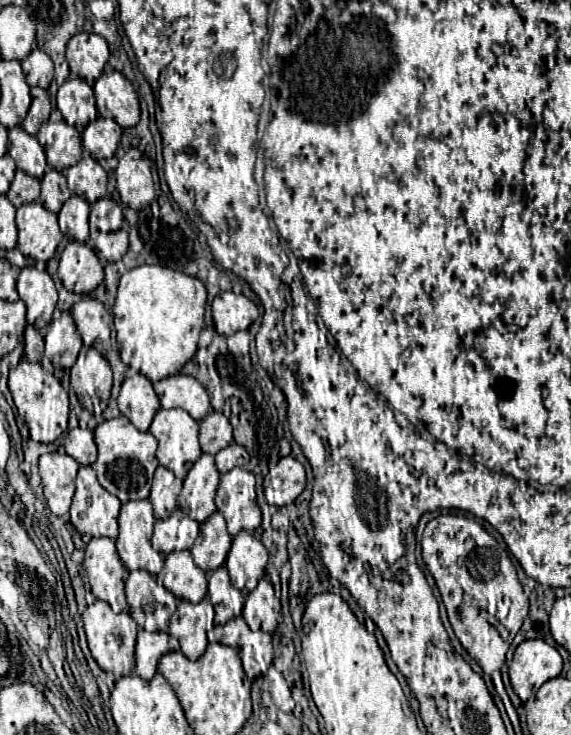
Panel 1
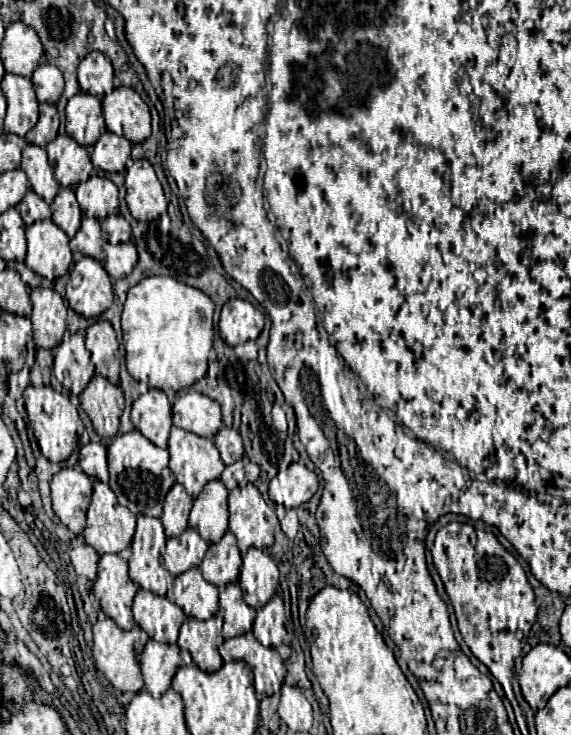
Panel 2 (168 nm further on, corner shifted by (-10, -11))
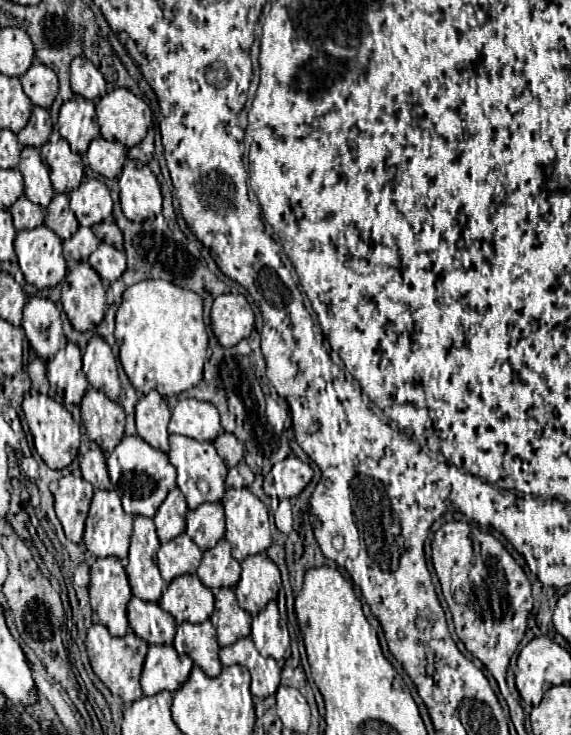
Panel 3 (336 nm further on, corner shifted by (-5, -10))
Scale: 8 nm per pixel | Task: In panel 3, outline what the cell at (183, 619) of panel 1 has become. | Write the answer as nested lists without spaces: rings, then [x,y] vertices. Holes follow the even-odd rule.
[[[210,621],[192,625],[180,623],[176,627],[173,646],[179,654],[190,655],[194,665],[198,665],[206,675],[214,677],[222,669],[218,659],[220,649],[216,637],[216,629]]]

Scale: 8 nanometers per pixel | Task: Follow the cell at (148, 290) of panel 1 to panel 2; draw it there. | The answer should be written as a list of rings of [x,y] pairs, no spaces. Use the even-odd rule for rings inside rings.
[[[149,276],[141,280],[127,292],[127,300],[121,314],[121,328],[127,352],[127,370],[135,380],[145,382],[149,388],[179,392],[207,374],[207,358],[213,346],[213,302],[199,288],[191,288],[169,276]]]

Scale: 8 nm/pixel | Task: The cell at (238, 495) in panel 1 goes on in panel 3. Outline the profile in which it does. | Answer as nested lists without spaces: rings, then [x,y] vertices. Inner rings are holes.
[[[248,487],[226,489],[222,505],[226,511],[226,539],[232,545],[232,555],[236,561],[242,561],[246,555],[262,553],[270,547],[272,535],[270,535],[268,507],[256,495],[252,495],[252,491]]]

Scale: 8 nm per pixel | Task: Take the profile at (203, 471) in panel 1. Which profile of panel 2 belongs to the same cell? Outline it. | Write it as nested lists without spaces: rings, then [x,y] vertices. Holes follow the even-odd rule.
[[[213,480],[193,502],[189,526],[195,528],[203,536],[203,540],[213,544],[219,542],[221,536],[227,532],[227,520],[227,488],[221,480]]]

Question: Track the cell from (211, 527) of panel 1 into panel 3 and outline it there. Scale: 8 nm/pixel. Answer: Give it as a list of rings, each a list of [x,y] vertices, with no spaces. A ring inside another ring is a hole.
[[[220,539],[216,547],[204,551],[202,563],[198,567],[200,581],[210,589],[234,587],[238,583],[240,563],[230,553],[230,543]]]

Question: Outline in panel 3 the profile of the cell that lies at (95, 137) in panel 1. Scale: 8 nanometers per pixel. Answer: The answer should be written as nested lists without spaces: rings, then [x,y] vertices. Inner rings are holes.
[[[96,137],[86,151],[88,165],[92,171],[100,173],[102,177],[114,179],[122,173],[122,165],[126,161],[126,151],[128,149],[118,141],[106,141],[102,137]]]

